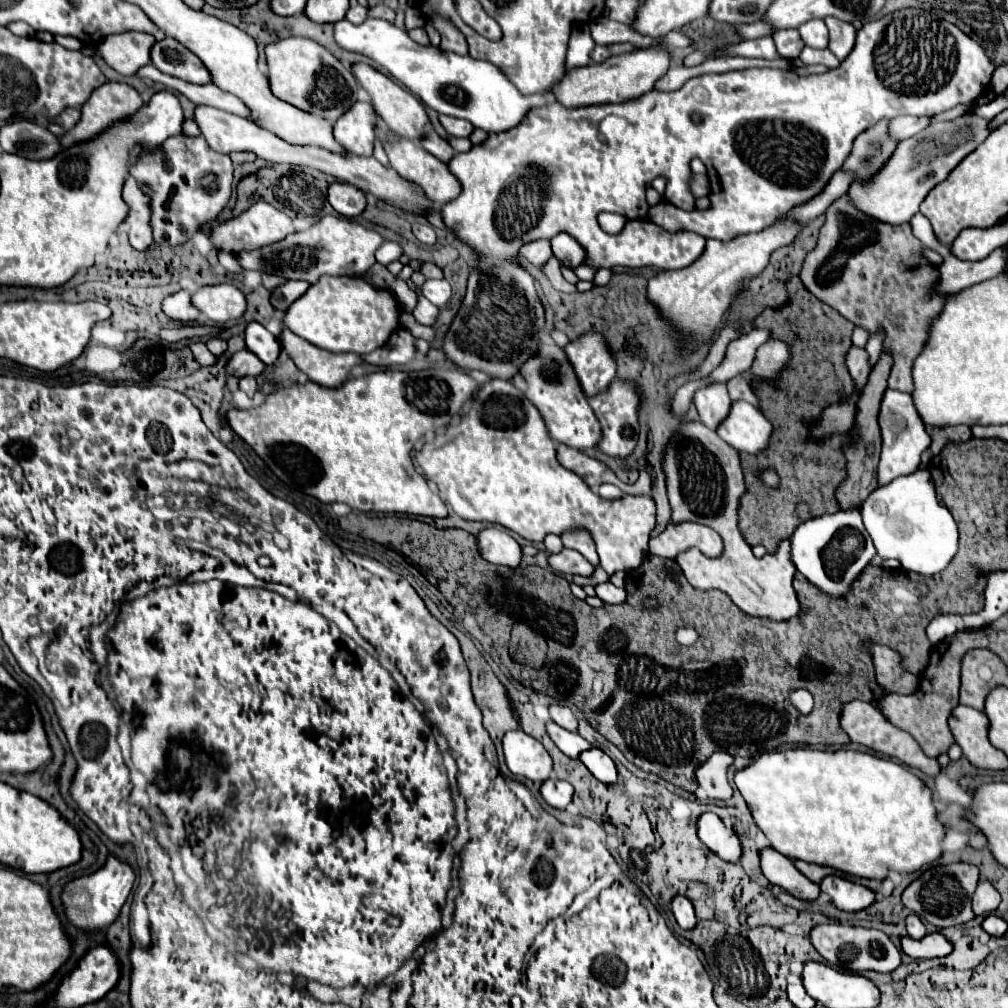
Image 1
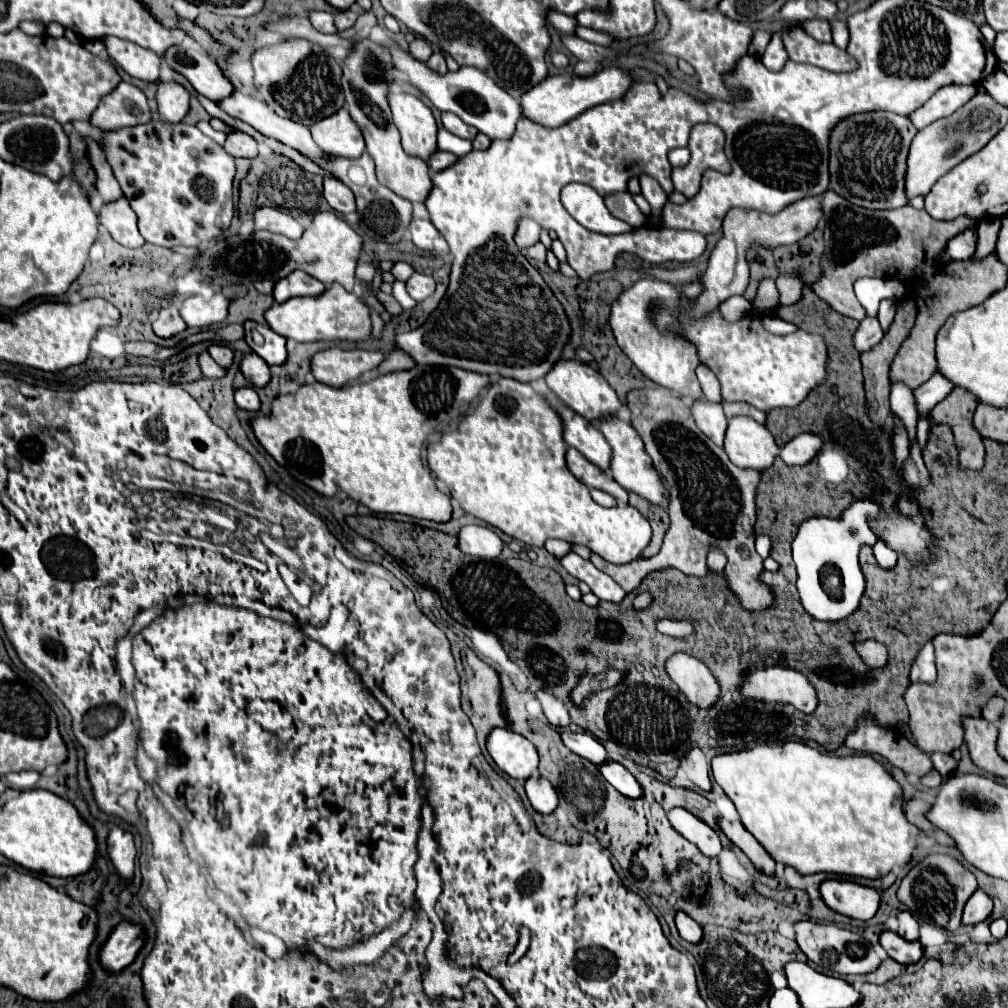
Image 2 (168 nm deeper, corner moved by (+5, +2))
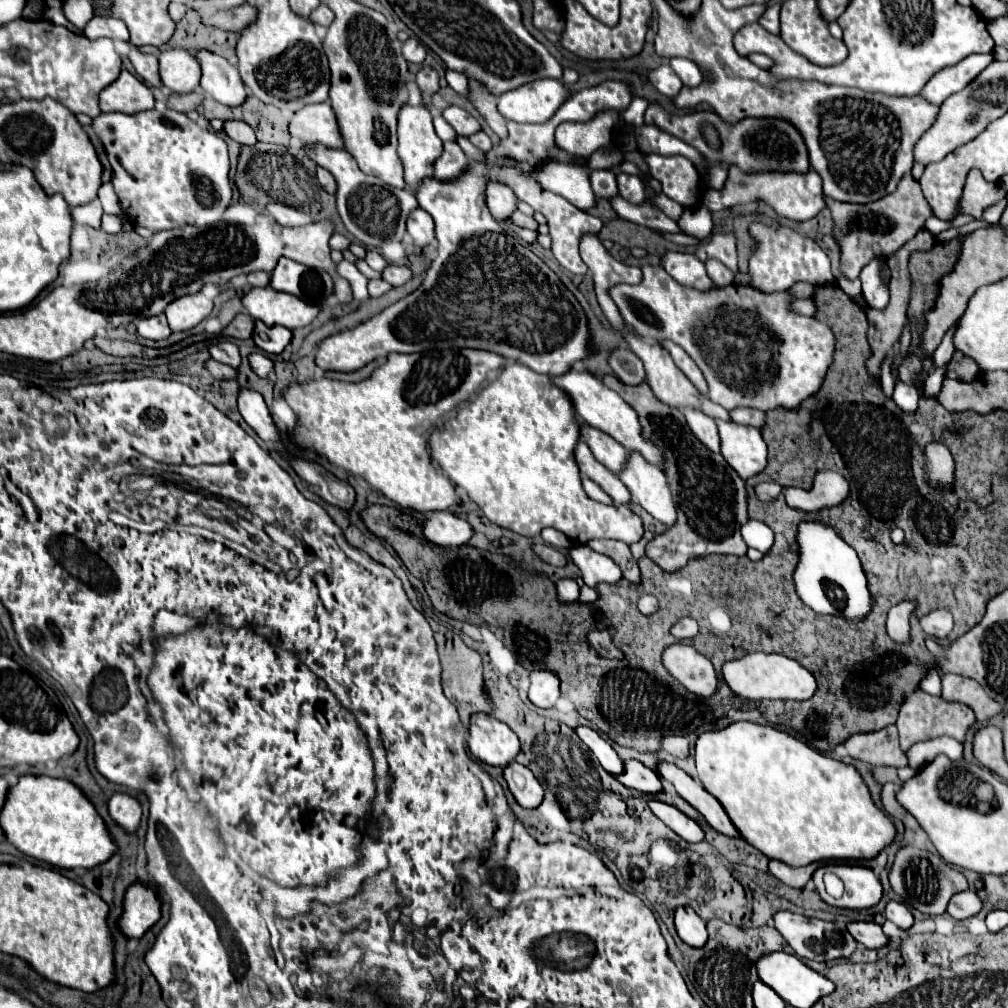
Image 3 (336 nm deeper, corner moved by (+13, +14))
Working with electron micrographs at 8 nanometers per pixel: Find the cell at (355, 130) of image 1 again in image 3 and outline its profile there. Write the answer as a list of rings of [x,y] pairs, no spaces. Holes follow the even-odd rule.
[[[314,103],[302,107],[290,121],[290,135],[302,143],[322,143],[334,149],[344,145],[342,133],[330,103]]]

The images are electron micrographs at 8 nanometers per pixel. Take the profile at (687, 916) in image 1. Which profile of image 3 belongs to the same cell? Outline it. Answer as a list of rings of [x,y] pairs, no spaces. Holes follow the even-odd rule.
[[[678,907],[674,913],[674,925],[678,931],[678,937],[690,945],[690,947],[702,947],[708,939],[706,933],[706,921],[700,919],[694,909],[690,907]]]

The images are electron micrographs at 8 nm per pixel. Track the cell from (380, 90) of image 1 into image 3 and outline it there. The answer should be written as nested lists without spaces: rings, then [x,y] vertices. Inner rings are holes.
[[[406,103],[398,111],[398,155],[404,161],[404,179],[410,187],[418,187],[424,177],[432,177],[432,161],[440,155],[442,141],[432,127],[432,115],[424,103]]]

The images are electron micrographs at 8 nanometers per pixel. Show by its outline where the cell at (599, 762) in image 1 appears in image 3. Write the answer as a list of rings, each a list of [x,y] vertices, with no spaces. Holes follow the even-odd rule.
[[[624,761],[624,771],[620,775],[614,775],[616,781],[620,781],[622,785],[642,791],[642,793],[658,793],[662,791],[662,783],[658,779],[658,775],[648,769],[646,765],[642,765],[640,761]]]

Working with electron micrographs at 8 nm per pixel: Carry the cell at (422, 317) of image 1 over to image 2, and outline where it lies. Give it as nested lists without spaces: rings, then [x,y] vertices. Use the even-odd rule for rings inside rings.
[[[398,281],[392,283],[392,297],[402,305],[402,309],[412,309],[416,305],[416,301],[406,293],[404,283],[398,283]]]

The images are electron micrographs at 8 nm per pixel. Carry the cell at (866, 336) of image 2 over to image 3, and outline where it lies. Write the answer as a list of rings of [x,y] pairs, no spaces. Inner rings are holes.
[[[878,257],[872,263],[868,263],[860,273],[860,281],[862,281],[862,295],[868,307],[882,311],[888,305],[890,293],[888,285],[880,281],[880,261],[884,261],[884,257]]]

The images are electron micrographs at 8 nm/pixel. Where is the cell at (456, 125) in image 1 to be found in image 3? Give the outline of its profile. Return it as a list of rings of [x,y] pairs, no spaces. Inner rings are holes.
[[[460,107],[444,109],[444,119],[456,129],[458,135],[464,135],[464,137],[468,137],[480,129],[480,123],[468,111],[464,111]]]

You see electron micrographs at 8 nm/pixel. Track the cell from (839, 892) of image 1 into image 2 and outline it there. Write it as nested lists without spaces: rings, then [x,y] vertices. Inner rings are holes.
[[[826,879],[820,885],[820,893],[824,903],[850,919],[868,921],[876,915],[880,907],[880,891],[872,887],[858,885],[854,881],[838,881],[838,879]]]

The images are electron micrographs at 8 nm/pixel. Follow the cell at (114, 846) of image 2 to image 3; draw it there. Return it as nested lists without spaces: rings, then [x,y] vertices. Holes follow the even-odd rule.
[[[116,793],[108,801],[108,813],[116,825],[120,825],[128,835],[134,833],[134,829],[140,823],[142,817],[142,807],[138,799],[126,795],[126,793]]]

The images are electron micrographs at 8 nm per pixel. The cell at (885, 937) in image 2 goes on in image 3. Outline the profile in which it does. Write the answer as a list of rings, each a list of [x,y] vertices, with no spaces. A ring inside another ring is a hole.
[[[858,921],[858,923],[848,923],[848,931],[852,937],[856,937],[858,943],[866,945],[868,949],[880,949],[890,943],[888,935],[884,935],[882,927],[872,921]]]

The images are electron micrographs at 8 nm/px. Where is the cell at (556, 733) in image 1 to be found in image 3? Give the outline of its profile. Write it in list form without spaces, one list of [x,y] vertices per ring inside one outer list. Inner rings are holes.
[[[576,727],[574,731],[576,731],[576,735],[580,737],[580,741],[584,741],[584,743],[590,747],[590,751],[596,755],[596,759],[600,761],[600,765],[602,765],[608,773],[612,773],[612,775],[622,773],[622,759],[616,755],[616,751],[610,747],[608,741],[604,741],[604,739],[602,739],[594,729],[590,729],[590,727]]]

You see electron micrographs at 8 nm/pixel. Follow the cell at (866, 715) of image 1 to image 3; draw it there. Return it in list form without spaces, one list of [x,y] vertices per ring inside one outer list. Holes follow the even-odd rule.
[[[892,725],[872,733],[856,733],[844,741],[844,747],[850,757],[870,765],[890,765],[896,769],[908,765],[908,757],[900,749],[898,733],[892,731]]]

